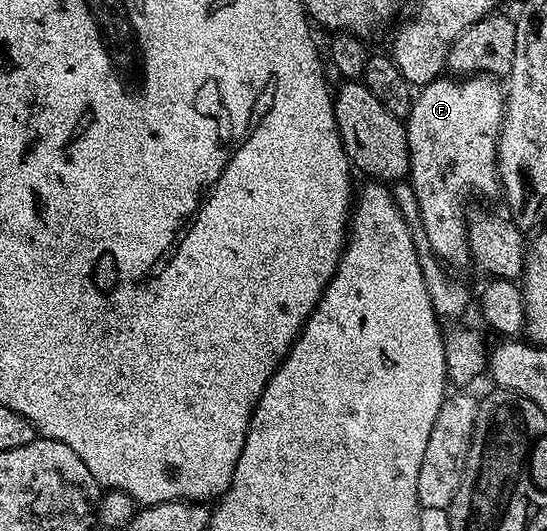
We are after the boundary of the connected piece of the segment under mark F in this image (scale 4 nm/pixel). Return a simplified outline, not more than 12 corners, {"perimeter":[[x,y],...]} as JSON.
{"perimeter":[[439,76],[405,122],[428,249],[469,253],[465,190],[497,194],[496,77]]}

